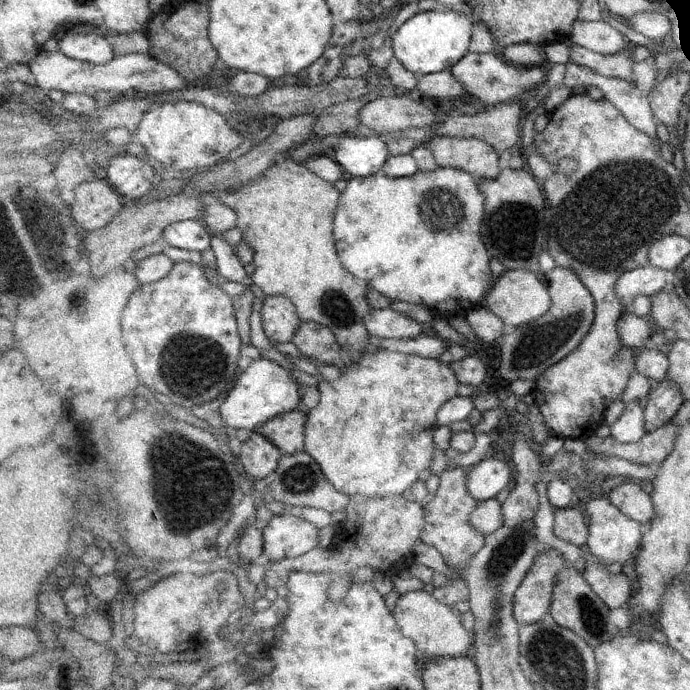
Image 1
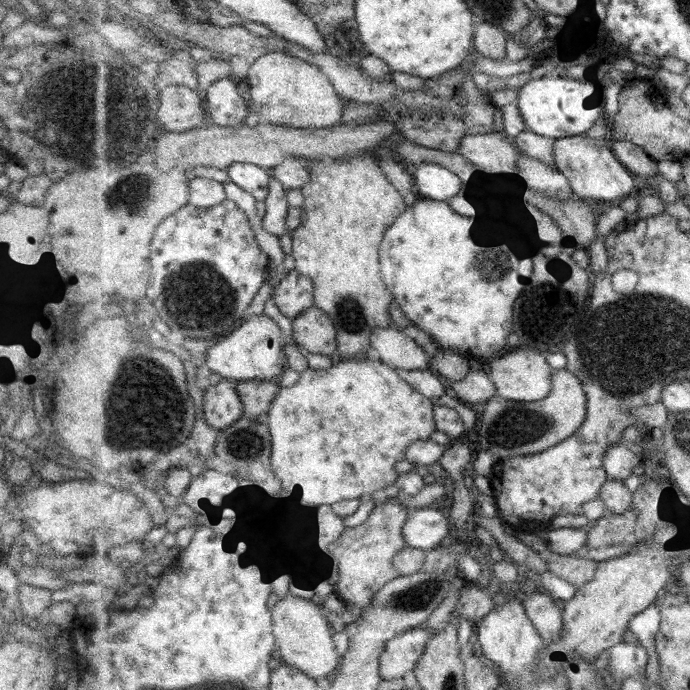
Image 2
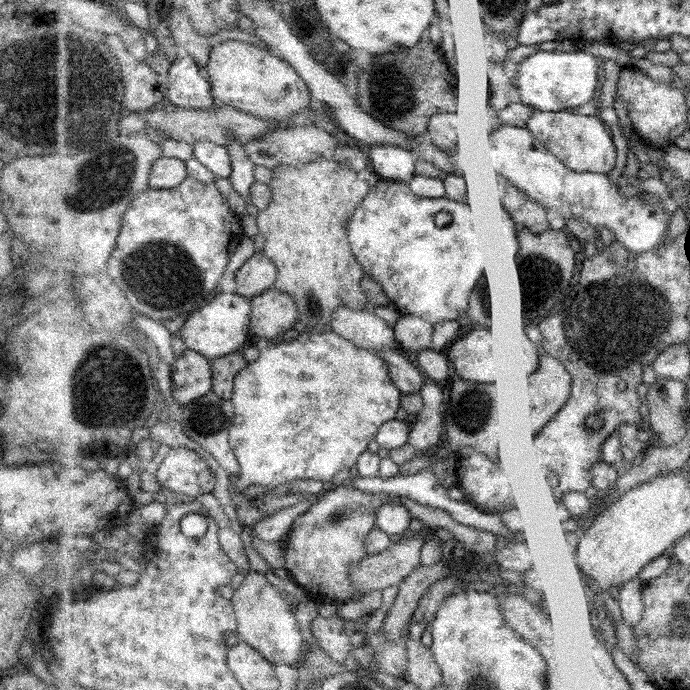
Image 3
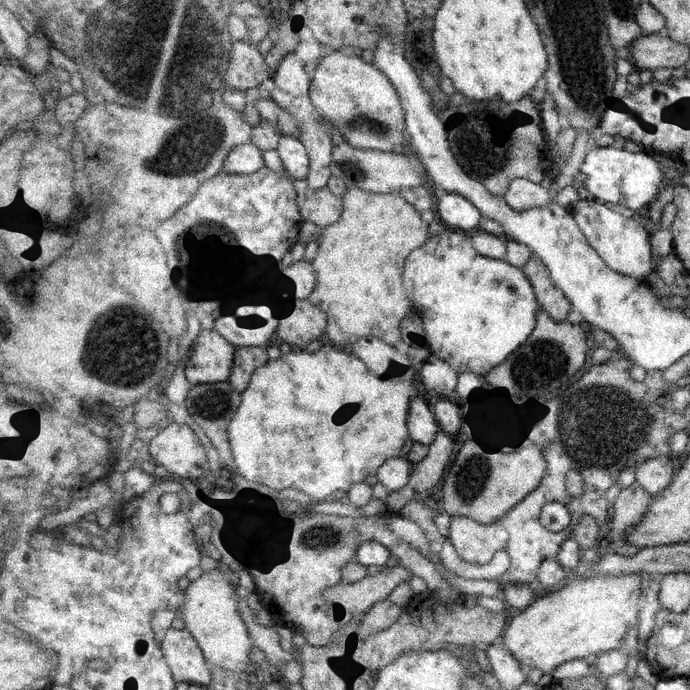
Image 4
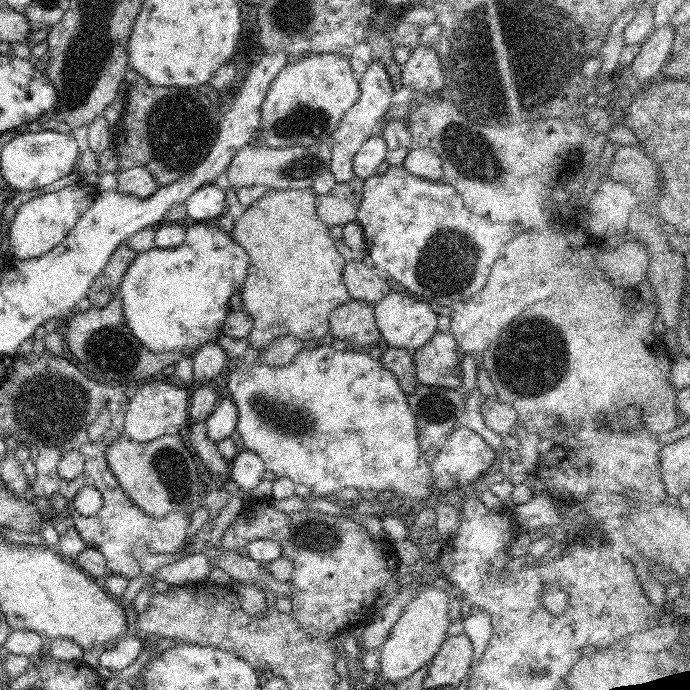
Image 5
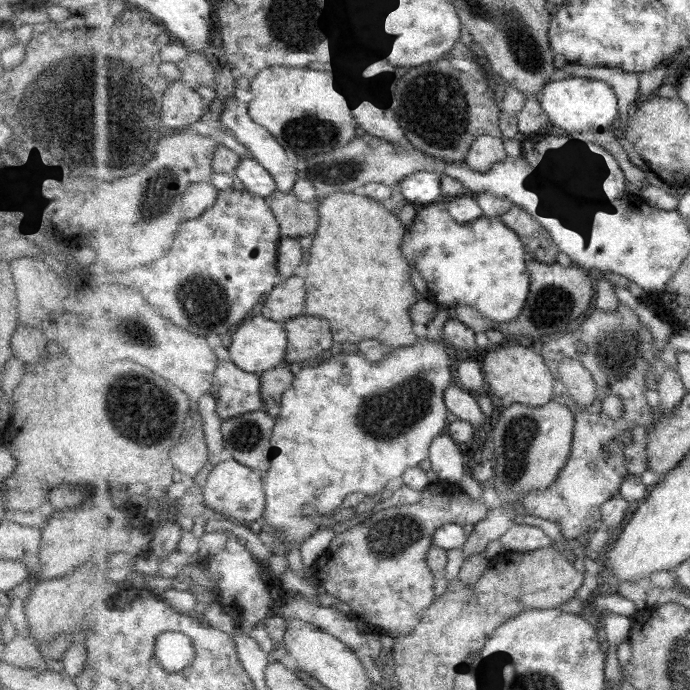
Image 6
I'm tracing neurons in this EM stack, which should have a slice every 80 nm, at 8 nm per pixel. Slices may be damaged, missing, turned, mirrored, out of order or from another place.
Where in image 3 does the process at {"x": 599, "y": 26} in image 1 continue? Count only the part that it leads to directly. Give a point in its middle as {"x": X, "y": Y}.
{"x": 689, "y": 164}

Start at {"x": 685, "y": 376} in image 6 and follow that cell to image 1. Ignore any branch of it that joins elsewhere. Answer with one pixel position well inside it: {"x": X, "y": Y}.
{"x": 668, "y": 252}

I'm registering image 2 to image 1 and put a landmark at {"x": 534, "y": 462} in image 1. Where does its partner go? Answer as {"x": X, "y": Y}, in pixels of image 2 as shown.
{"x": 466, "y": 532}

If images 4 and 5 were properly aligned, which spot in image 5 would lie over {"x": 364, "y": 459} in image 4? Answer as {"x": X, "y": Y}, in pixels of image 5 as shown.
{"x": 283, "y": 455}

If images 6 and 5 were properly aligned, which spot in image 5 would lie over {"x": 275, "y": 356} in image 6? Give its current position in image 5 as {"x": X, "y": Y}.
{"x": 388, "y": 336}

